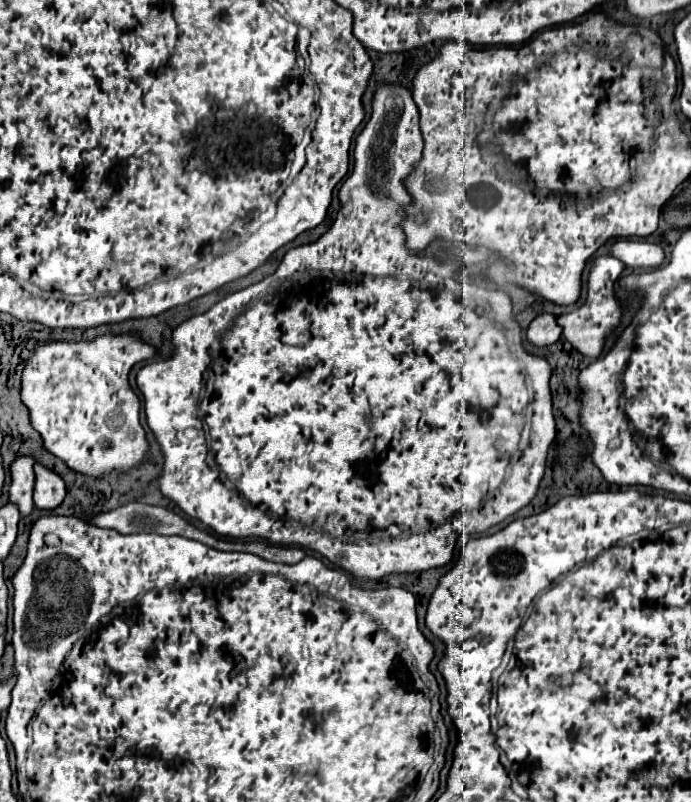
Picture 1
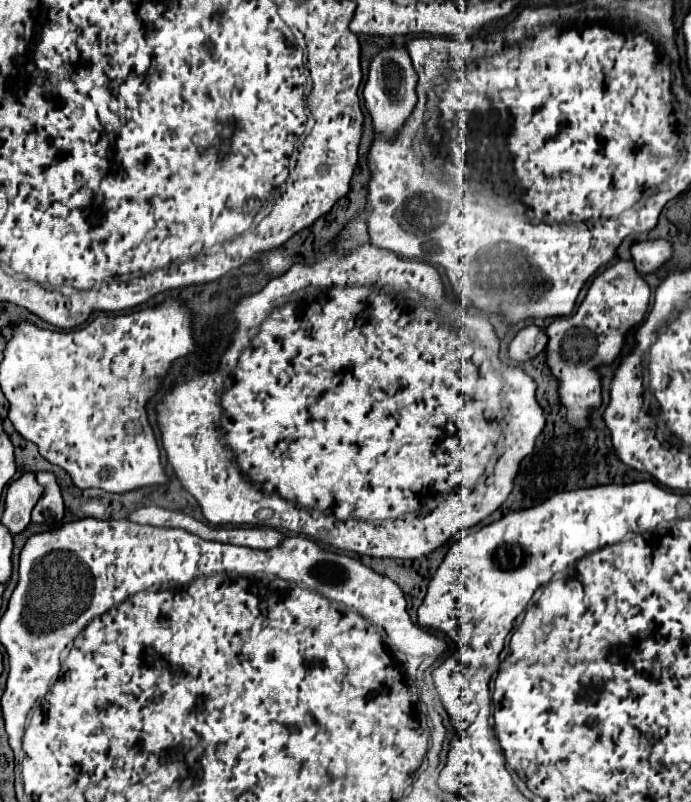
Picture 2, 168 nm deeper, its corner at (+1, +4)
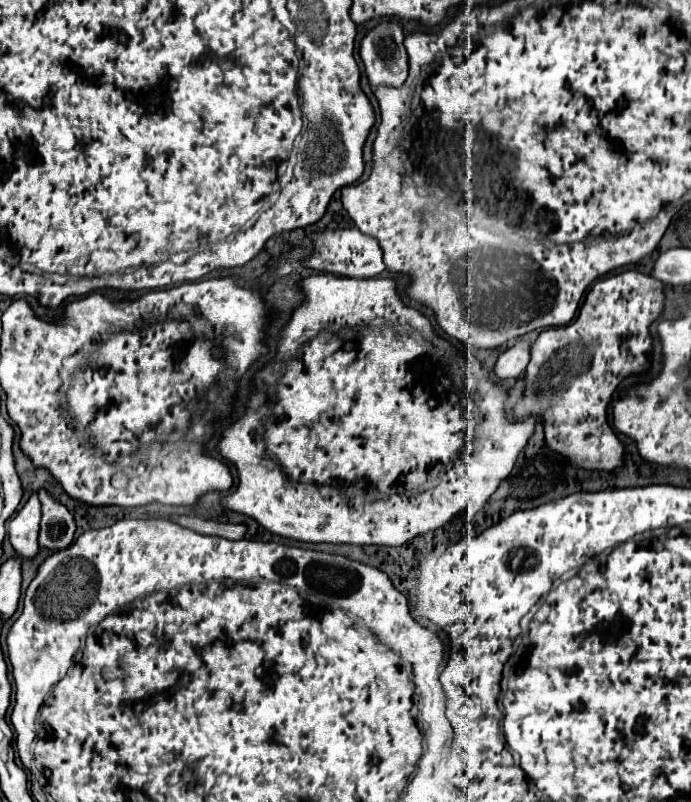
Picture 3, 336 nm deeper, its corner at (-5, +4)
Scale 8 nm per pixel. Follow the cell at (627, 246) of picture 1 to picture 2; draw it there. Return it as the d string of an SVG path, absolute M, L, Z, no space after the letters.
M663 239L635 243L631 247L631 255L633 255L635 269L641 275L647 275L647 273L655 273L665 263L671 261L671 257L673 257L673 245L669 241L663 241Z

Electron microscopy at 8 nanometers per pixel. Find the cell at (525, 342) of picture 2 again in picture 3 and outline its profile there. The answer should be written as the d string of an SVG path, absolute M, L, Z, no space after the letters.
M519 339L513 347L503 351L495 363L495 373L501 379L513 379L525 373L531 359L531 343Z

